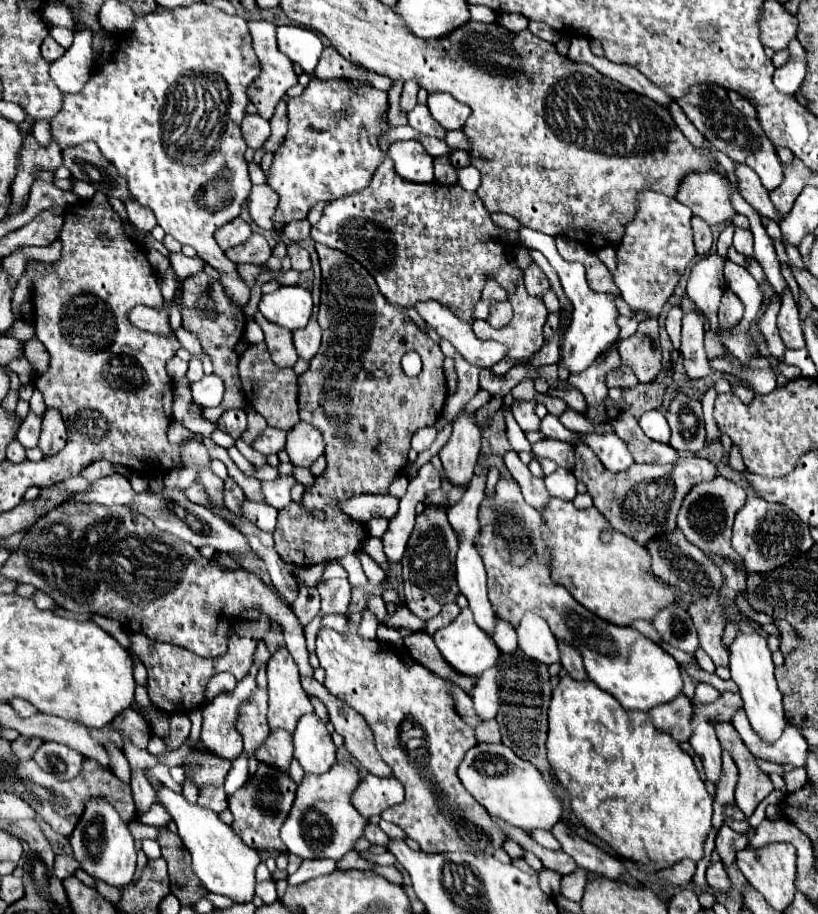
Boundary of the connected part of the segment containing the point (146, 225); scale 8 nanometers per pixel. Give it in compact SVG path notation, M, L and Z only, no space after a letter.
M126 198L124 206L126 206L126 212L128 212L128 220L130 220L136 228L140 228L140 230L144 230L144 232L150 232L150 230L156 226L156 218L154 218L152 210L140 206L140 204L138 204L136 200L132 200L132 198Z

